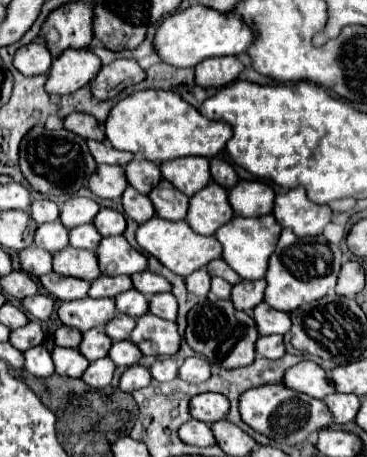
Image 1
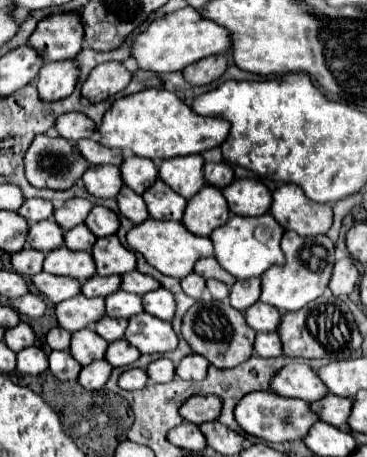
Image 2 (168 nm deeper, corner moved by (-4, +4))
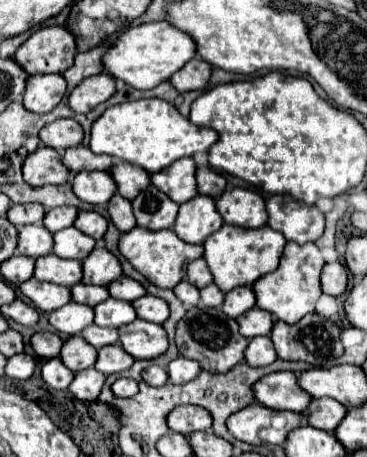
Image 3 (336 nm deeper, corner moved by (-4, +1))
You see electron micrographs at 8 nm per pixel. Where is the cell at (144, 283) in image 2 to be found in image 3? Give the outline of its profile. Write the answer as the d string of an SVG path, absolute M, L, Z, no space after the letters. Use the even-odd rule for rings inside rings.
M123 276L123 278L119 278L119 280L115 280L115 282L111 282L111 284L109 284L109 294L111 294L113 298L133 302L133 300L137 300L137 298L145 296L147 292L143 290L143 286L141 286L139 282L135 282L133 278Z

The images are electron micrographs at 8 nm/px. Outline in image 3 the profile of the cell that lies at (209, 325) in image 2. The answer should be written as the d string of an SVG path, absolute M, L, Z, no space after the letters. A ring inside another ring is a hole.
M195 306L185 314L183 320L177 322L175 344L181 356L197 360L203 366L203 370L213 374L223 374L223 372L229 372L231 366L237 366L245 358L245 348L249 342L239 332L237 320L223 314L223 310Z

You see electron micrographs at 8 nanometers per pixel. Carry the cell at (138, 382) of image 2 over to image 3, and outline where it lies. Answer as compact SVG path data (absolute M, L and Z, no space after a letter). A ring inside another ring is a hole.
M117 378L117 380L113 382L111 390L113 390L113 394L119 396L119 398L131 398L131 396L135 396L135 394L139 392L139 384L137 384L137 380L133 380L133 378Z

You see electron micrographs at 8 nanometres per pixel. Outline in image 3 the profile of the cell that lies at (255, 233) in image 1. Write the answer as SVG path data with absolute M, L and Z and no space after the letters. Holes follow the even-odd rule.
M225 224L221 230L213 232L205 240L203 258L209 264L215 284L223 292L229 292L235 286L247 286L247 284L251 286L257 278L277 270L285 242L287 240L283 238L283 234L279 234L277 230L271 230L271 226L261 226L261 228L251 230L251 228L239 228L239 226Z

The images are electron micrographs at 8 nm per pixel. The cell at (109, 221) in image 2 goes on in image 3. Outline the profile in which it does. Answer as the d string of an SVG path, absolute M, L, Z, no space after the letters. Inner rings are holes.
M89 210L89 212L81 212L81 214L77 216L77 220L75 220L73 226L79 228L83 234L95 238L95 240L101 240L101 238L105 236L105 232L107 232L109 222L107 222L107 218L101 216L99 212Z

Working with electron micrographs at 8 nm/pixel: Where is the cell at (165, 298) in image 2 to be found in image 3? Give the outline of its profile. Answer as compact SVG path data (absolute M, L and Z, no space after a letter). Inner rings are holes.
M151 294L139 298L133 302L137 316L147 320L147 322L155 322L155 324L163 324L169 318L169 308L167 302L163 302L163 298L155 298Z

